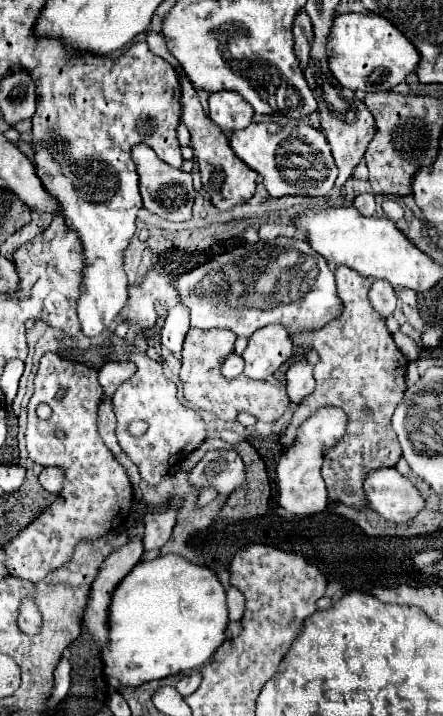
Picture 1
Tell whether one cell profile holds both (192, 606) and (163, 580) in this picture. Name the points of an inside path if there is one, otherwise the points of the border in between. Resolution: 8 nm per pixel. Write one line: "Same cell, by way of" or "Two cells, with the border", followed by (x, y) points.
Same cell, by way of (196, 604)

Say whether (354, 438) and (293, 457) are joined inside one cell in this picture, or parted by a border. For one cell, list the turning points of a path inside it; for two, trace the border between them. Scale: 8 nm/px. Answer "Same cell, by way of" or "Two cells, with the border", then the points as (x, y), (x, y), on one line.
Two cells, with the border (322, 407), (333, 406), (342, 409), (347, 416), (346, 433), (343, 433), (342, 439), (336, 445), (333, 445), (324, 452), (321, 475), (326, 489)

